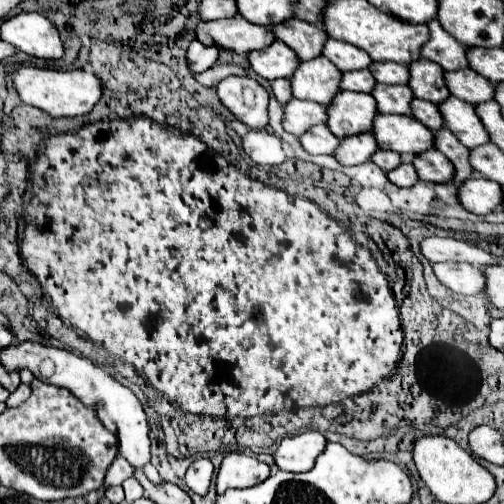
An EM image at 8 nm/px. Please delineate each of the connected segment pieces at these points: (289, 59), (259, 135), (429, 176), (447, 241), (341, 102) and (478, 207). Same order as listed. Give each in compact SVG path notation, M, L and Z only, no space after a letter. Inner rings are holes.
M275 41L261 51L249 53L249 61L251 69L269 81L281 77L289 79L291 73L295 73L295 65L299 65L299 57L295 57L295 53L291 53L283 41Z
M249 129L243 137L243 151L253 159L257 165L279 165L285 161L285 153L281 147L281 139L267 131L253 131Z
M429 149L429 151L415 155L413 165L423 181L447 183L447 181L451 181L451 177L455 177L455 167L437 149Z
M425 237L421 241L421 253L431 261L431 263L439 263L439 261L465 261L471 265L493 265L497 263L497 259L489 253L483 251L481 247L475 247L473 243L467 241L459 241L453 237Z
M337 93L329 105L327 127L337 137L349 137L373 129L373 119L377 115L375 99L369 93Z
M471 177L459 189L461 205L477 215L499 211L503 207L501 195L501 185L495 185L495 181L487 181L485 177Z

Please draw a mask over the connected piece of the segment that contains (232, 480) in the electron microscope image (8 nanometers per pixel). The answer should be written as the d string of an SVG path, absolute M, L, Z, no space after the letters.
M229 453L217 475L217 493L225 493L227 489L245 489L263 483L271 475L271 467L255 457L243 453Z

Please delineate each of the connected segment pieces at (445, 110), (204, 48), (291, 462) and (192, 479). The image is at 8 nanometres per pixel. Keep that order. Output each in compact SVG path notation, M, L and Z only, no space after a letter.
M449 97L445 103L439 105L439 109L445 119L445 127L453 131L459 137L459 141L469 149L491 143L491 139L487 137L487 129L483 129L473 105L467 105L457 97Z
M191 41L189 49L187 49L187 61L193 73L201 73L209 67L213 67L217 63L219 57L219 49L211 47L211 45L203 45L201 41Z
M307 431L297 437L287 437L275 451L275 463L283 471L303 473L315 465L315 457L323 453L327 439L319 431Z
M197 459L191 463L191 467L187 469L185 475L185 483L191 491L195 491L197 495L205 495L209 491L213 479L213 463L209 459Z

